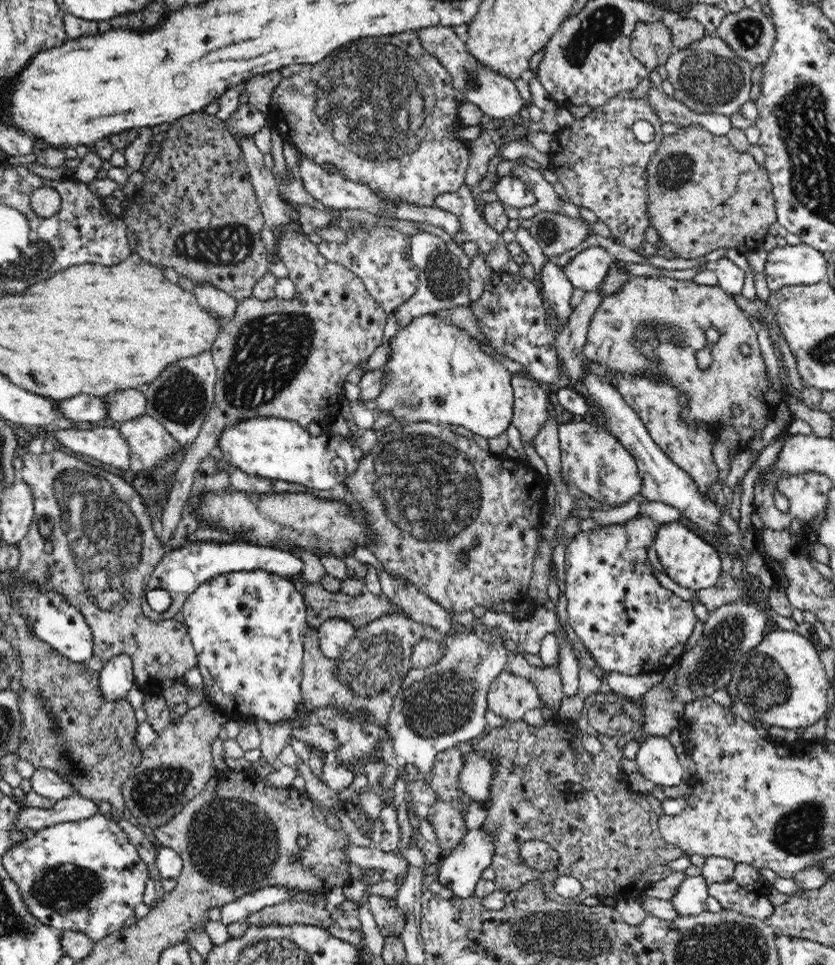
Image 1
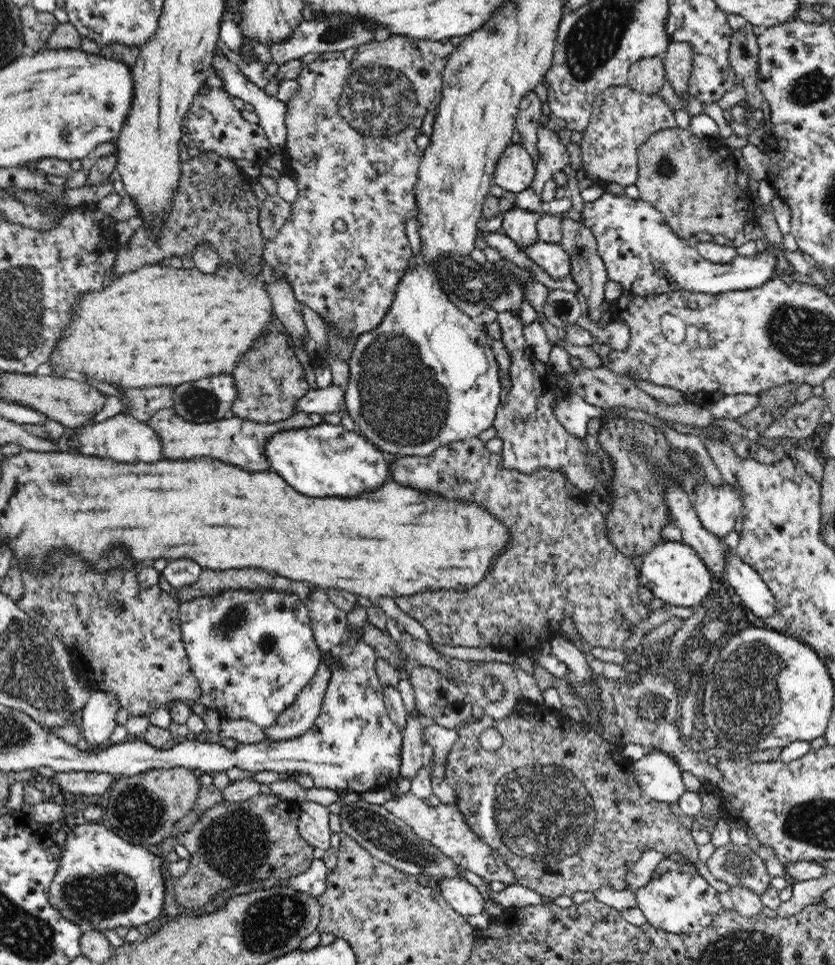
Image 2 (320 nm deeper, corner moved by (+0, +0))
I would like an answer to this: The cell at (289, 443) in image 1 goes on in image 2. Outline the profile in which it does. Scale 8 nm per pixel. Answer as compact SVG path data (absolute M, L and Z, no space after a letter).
M330 423L316 426L290 429L274 433L265 444L265 455L270 470L277 472L284 480L298 492L311 497L359 497L364 493L375 491L390 478L390 458L370 441L366 440L360 432L348 432L345 427L334 426Z

